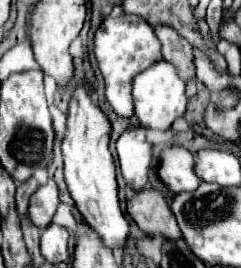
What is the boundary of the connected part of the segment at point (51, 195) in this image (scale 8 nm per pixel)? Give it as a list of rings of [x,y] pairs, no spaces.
[[[50,181],[48,185],[40,187],[32,199],[30,199],[30,207],[28,207],[28,217],[32,221],[32,225],[36,225],[38,229],[44,229],[50,225],[56,207],[58,207],[60,199],[58,199],[58,187],[54,181]]]

